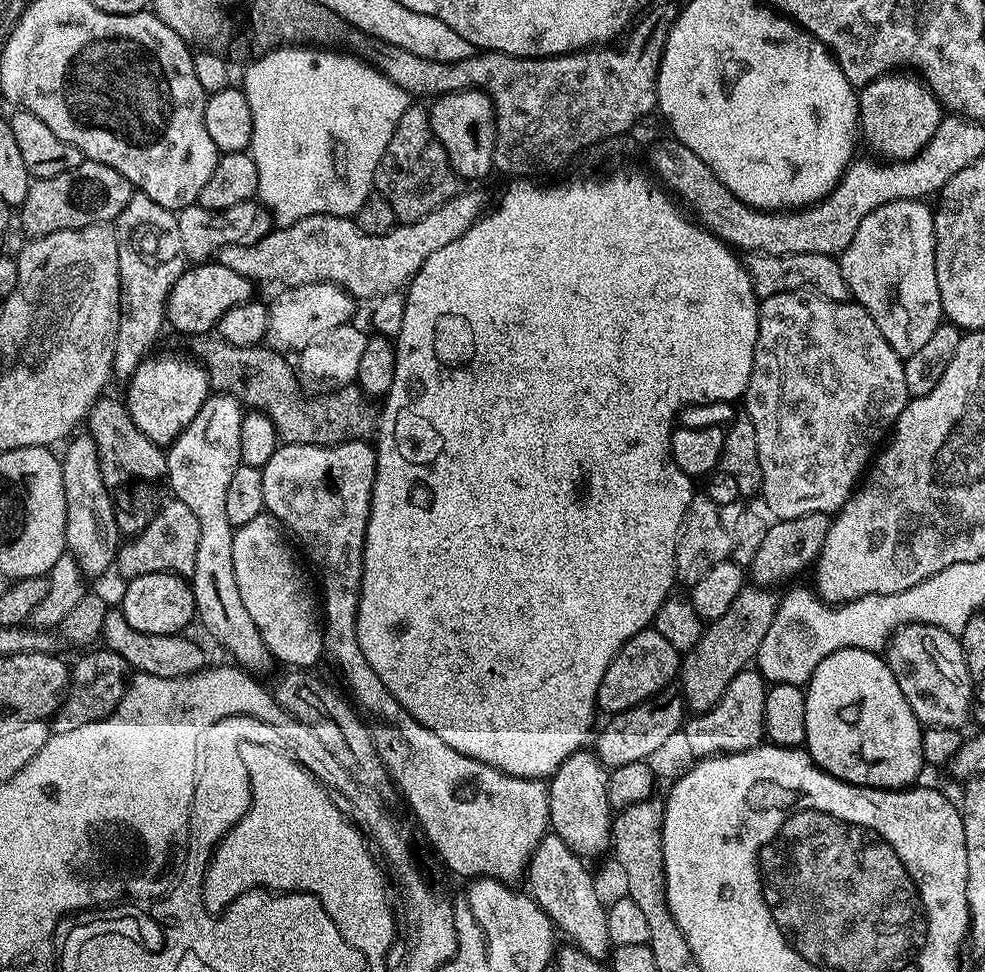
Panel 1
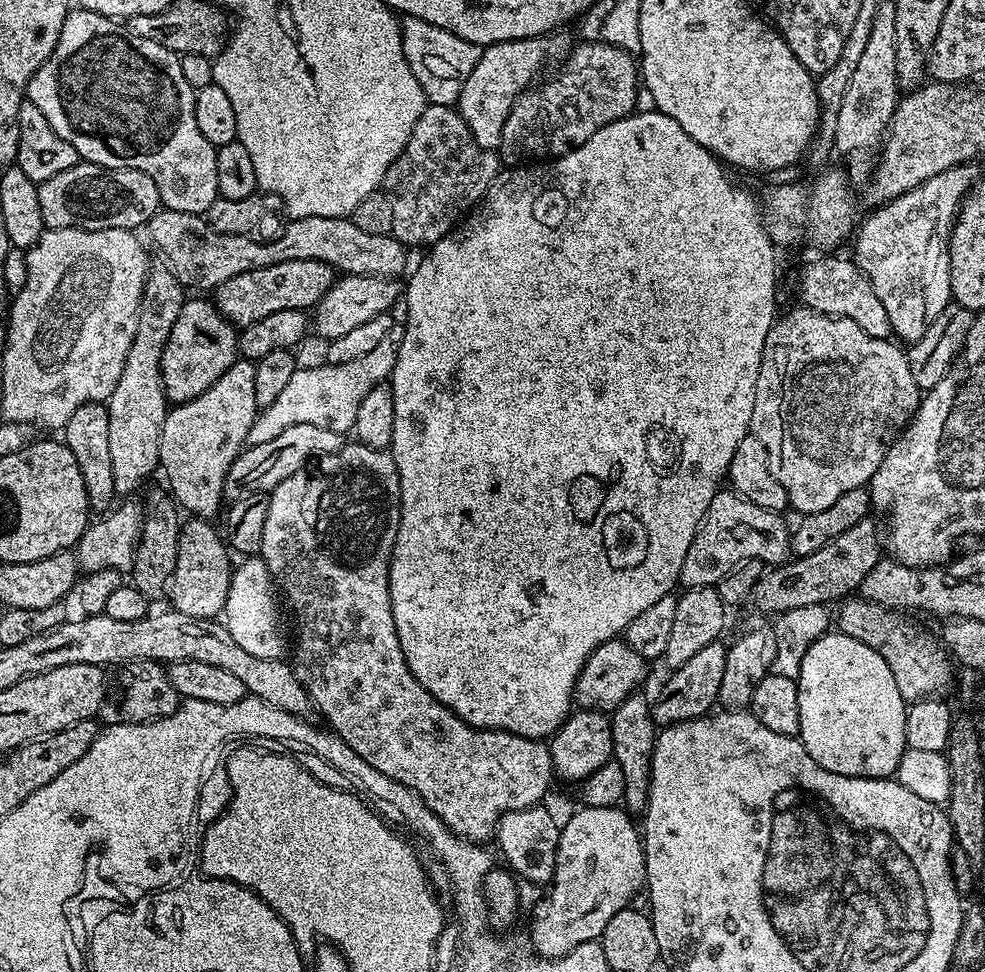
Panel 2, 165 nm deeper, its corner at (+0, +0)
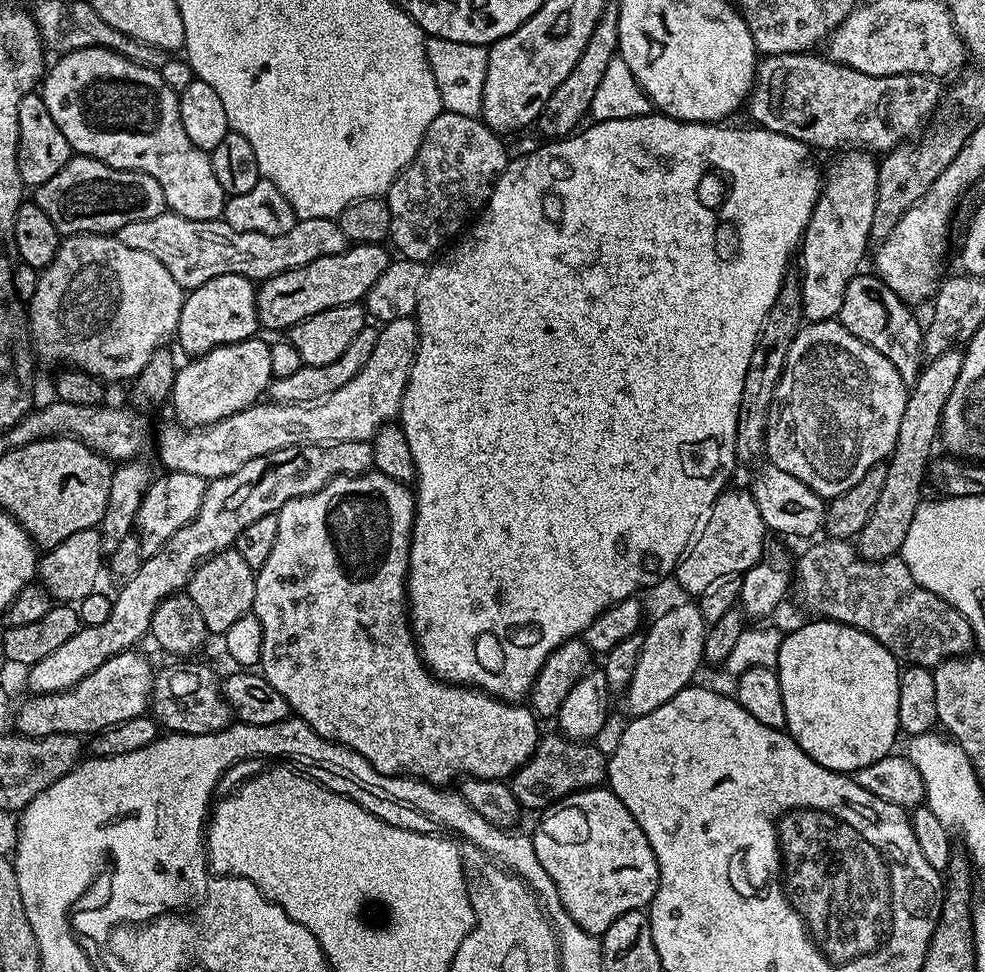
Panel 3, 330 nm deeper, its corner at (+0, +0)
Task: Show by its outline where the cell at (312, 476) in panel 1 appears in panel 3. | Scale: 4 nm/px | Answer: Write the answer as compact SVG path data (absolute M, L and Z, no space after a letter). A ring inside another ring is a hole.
M378 471L364 472L361 476L335 476L322 490L309 496L294 498L280 507L276 513L278 518L278 538L274 538L274 547L270 550L270 558L256 572L256 589L252 603L254 615L262 626L262 654L258 665L259 671L286 698L289 709L299 719L308 723L322 738L334 740L337 744L345 744L350 750L362 754L378 770L387 776L416 776L437 786L448 786L461 778L490 778L507 781L534 754L536 743L540 741L542 729L539 728L538 717L531 707L520 702L499 700L488 692L478 688L470 688L459 684L450 684L433 676L424 659L420 657L420 649L412 634L412 625L408 615L408 555L412 545L412 523L416 517L416 498L413 489L402 482L394 482L394 478L386 478L386 474Z

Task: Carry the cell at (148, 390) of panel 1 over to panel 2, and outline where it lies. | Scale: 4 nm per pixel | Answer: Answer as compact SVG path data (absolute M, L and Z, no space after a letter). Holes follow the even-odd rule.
M185 299L182 310L174 322L174 330L170 330L170 342L166 342L166 350L162 354L160 369L165 396L173 405L185 404L188 400L198 398L198 394L210 390L210 386L214 386L214 382L218 382L218 378L222 378L222 374L230 370L230 366L238 359L239 351L240 342L237 329L216 311L216 305L211 299Z

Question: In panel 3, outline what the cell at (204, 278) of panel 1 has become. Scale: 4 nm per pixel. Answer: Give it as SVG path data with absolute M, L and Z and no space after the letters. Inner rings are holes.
M352 244L342 254L318 258L301 268L274 274L256 289L256 309L260 328L283 333L310 314L334 310L334 306L359 304L367 296L370 286L382 278L382 270L390 263L389 249L384 244Z

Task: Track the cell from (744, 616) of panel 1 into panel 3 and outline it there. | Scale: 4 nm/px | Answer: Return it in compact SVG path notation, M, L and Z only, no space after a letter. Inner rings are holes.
M960 350L933 356L921 367L916 383L911 385L902 423L898 425L898 442L886 461L886 486L882 486L882 498L854 540L854 547L863 559L885 560L897 555L906 542L910 522L914 522L914 514L922 502L920 487L925 487L928 466L934 456L932 443L937 443L940 435L940 415L944 413L950 390L954 390L954 382L958 382L958 374L962 374L963 361L964 353Z

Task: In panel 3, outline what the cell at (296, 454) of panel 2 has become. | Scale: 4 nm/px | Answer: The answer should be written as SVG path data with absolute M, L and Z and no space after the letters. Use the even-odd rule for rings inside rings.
M367 440L338 442L327 446L303 443L282 450L274 450L262 458L254 458L254 462L246 462L246 466L242 466L242 470L234 470L234 474L230 474L226 478L211 481L202 498L202 506L198 510L196 519L186 526L182 526L182 530L178 530L178 534L174 534L174 538L170 538L166 542L166 546L162 546L162 550L147 557L144 565L138 570L138 574L134 574L134 578L119 585L118 591L120 593L115 593L110 618L106 618L106 622L98 622L98 626L81 627L80 631L74 634L74 638L70 638L70 642L58 646L58 650L54 650L54 654L46 654L46 658L42 658L42 662L33 664L27 669L29 688L27 691L38 696L51 692L64 692L67 688L73 688L75 684L82 682L82 678L94 674L94 670L98 670L98 666L102 666L102 662L106 662L119 652L135 649L136 643L143 636L149 635L154 610L158 605L168 596L183 593L188 587L190 578L196 573L197 566L204 563L205 560L209 560L210 557L217 556L219 552L229 551L235 545L238 534L242 534L242 530L246 530L246 526L250 526L250 522L271 512L279 512L282 505L294 498L302 498L322 490L322 486L329 484L335 476L361 476L364 472L371 471L373 471L372 446Z

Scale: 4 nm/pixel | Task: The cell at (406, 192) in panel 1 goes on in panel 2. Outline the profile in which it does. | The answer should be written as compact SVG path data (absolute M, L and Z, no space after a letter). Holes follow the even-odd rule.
M428 104L422 110L422 118L414 122L414 130L402 154L398 154L390 170L386 170L382 191L386 194L386 198L390 198L390 211L394 213L392 235L409 249L416 248L419 244L424 244L423 246L436 244L479 205L501 168L501 157L493 149L483 148L478 146L478 142L474 142L470 126L466 126L466 122L453 105Z

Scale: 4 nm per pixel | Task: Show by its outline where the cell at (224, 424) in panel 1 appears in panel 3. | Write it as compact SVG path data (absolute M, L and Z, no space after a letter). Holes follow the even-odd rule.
M260 339L223 344L189 359L189 364L181 363L176 369L170 397L170 405L176 411L175 419L186 428L205 428L257 403L263 397L260 395L269 391L274 379L270 370L272 344Z

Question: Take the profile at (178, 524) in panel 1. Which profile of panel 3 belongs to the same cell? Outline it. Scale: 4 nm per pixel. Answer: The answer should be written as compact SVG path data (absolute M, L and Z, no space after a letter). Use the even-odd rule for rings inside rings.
M235 550L219 552L217 556L210 557L196 568L196 573L190 578L186 594L198 606L202 614L202 622L206 622L209 633L222 634L238 622L238 618L249 615L253 611L254 590L256 589L256 572L250 566L246 566L246 558L238 554Z

